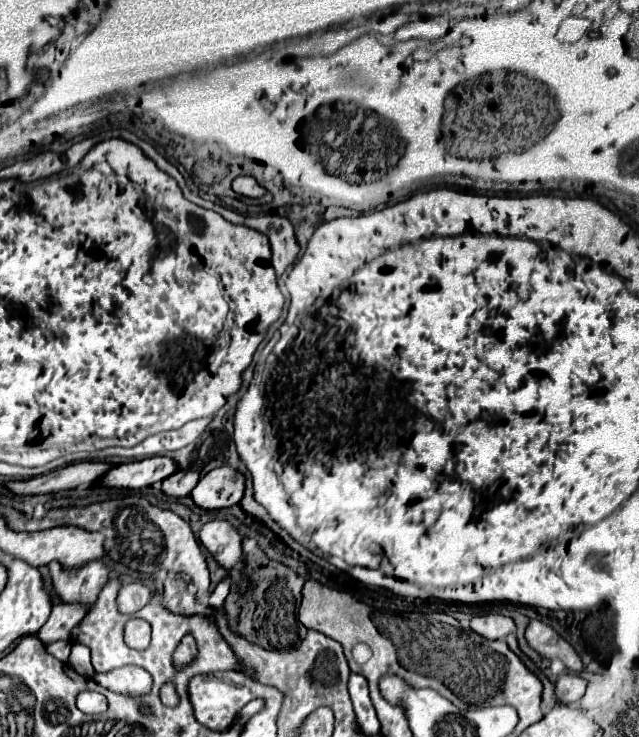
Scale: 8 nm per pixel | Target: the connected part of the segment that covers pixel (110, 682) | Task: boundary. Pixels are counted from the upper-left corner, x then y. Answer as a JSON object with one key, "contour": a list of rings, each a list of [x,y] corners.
{"contour":[[[126,665],[108,673],[95,673],[92,679],[118,695],[142,697],[152,691],[152,675],[138,665]]]}

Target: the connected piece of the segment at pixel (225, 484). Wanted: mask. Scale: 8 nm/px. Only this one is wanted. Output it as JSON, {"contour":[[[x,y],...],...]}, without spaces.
{"contour":[[[224,465],[202,475],[198,485],[192,489],[190,497],[196,507],[214,511],[236,505],[242,499],[242,493],[244,477],[238,471]]]}

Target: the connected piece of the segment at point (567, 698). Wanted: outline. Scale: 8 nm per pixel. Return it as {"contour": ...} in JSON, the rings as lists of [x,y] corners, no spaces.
{"contour":[[[562,675],[556,683],[554,683],[554,695],[556,701],[562,705],[574,705],[580,701],[580,697],[586,691],[586,681],[576,677],[576,675]]]}

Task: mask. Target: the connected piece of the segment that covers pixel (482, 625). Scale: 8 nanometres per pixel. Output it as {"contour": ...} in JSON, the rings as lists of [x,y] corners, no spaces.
{"contour":[[[484,615],[484,617],[474,617],[470,621],[472,631],[480,633],[482,637],[488,639],[504,639],[508,633],[516,631],[516,625],[510,617],[506,615]]]}

